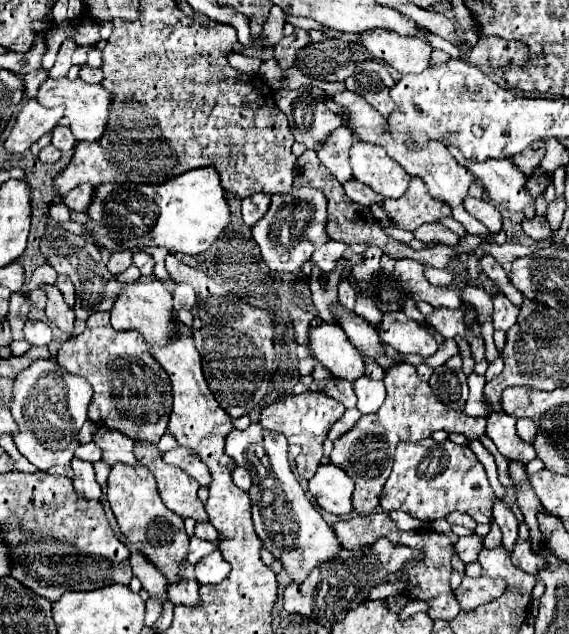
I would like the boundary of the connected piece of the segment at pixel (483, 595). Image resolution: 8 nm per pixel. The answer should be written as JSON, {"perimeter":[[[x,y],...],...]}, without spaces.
{"perimeter":[[[463,576],[463,582],[459,584],[457,590],[453,590],[453,596],[457,598],[461,610],[473,610],[481,604],[497,600],[499,596],[503,596],[505,590],[507,590],[507,580],[503,578]]]}

